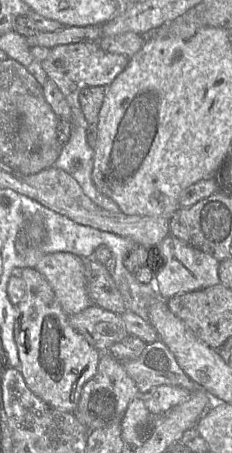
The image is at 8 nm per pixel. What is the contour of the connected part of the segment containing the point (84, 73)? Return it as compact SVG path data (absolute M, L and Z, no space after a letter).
M84 41L64 44L50 49L47 57L41 62L41 68L65 97L71 109L70 123L88 124L84 118L79 102L79 93L87 87L109 86L127 66L129 58L103 51L98 42Z

